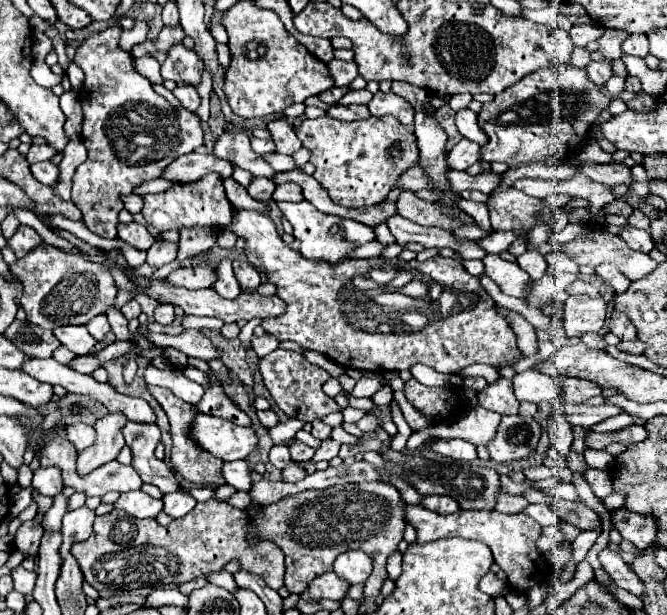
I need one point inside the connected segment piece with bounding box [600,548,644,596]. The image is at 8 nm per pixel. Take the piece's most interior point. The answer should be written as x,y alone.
620,573

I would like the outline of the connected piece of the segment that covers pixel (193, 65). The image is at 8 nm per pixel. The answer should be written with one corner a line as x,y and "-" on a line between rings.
182,44
172,46
172,50
166,56
166,62
162,64
162,76
164,80
174,80
190,86
200,86
202,80
202,60
194,50
186,50

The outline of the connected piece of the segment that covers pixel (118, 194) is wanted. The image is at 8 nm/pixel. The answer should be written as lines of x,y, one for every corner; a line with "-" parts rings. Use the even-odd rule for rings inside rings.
114,24
108,26
102,32
90,34
82,44
76,48
76,66
84,70
86,80
84,82
96,82
94,88
80,90
80,104
84,112
82,122
82,142
88,150
88,158
84,164
76,168
76,174
72,178
72,202
80,208
84,216
84,224
90,232
102,236
102,238
116,238
116,224
118,224
118,212
124,208
122,198
130,196
134,188
142,186
148,180
162,178
162,172
168,168
170,162
174,162
178,156
194,152
202,142
202,128
196,114
188,112
186,108
174,108
154,92
152,82
142,76
134,66
134,56
120,48
118,40
122,36
122,26

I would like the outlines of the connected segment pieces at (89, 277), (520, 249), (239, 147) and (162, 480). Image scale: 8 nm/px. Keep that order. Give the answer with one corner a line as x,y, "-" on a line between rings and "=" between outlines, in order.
46,242
16,260
10,270
24,286
20,304
26,310
26,320
48,330
66,324
88,324
94,316
106,314
118,294
118,286
104,264
90,262
82,254
70,254
=
510,188
506,192
494,192
488,200
488,208
492,228
502,232
508,230
516,236
508,252
514,256
524,254
528,232
536,226
536,222
544,222
544,200
=
224,132
214,142
212,154
218,156
218,158
234,162
238,168
244,168
244,170
252,172
254,176
266,176
266,178
274,176
274,170
262,160
262,156
258,156
256,152
252,152
250,138
244,132
238,132
238,134
=
128,420
122,434
126,438
126,446
132,450
132,468
140,478
158,486
164,494
174,492
178,488
174,472
154,456
156,444
160,442
158,424
134,424
134,420

